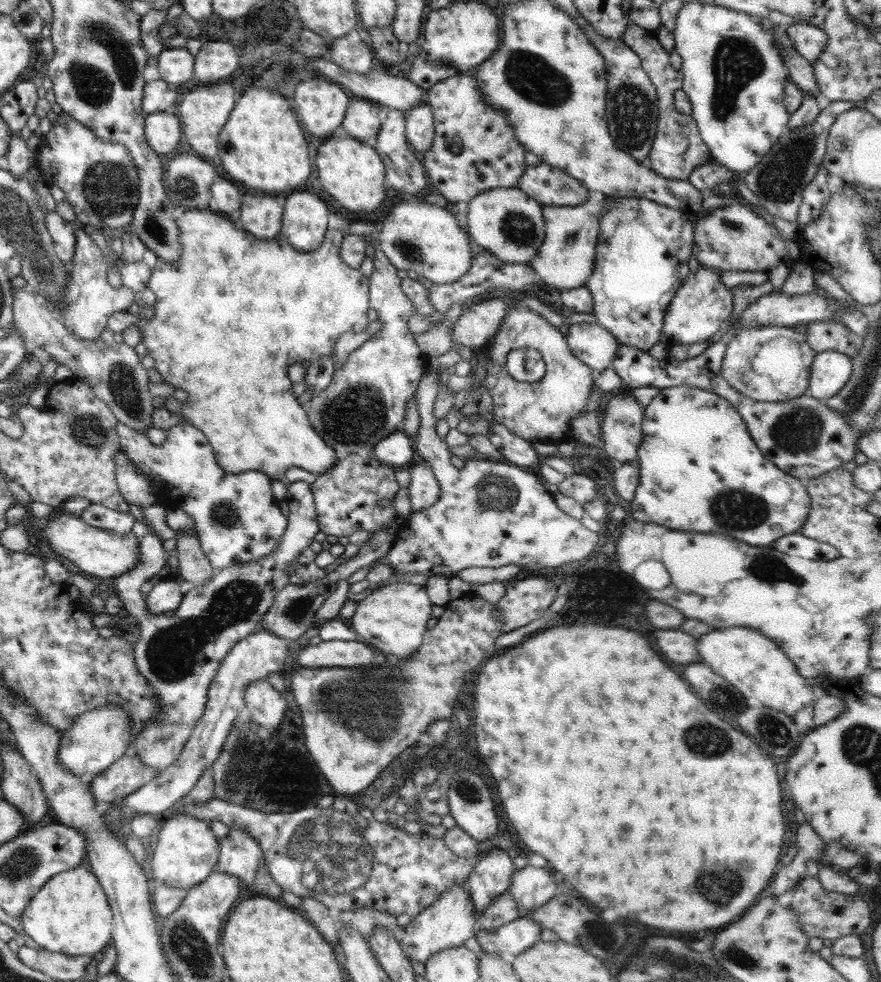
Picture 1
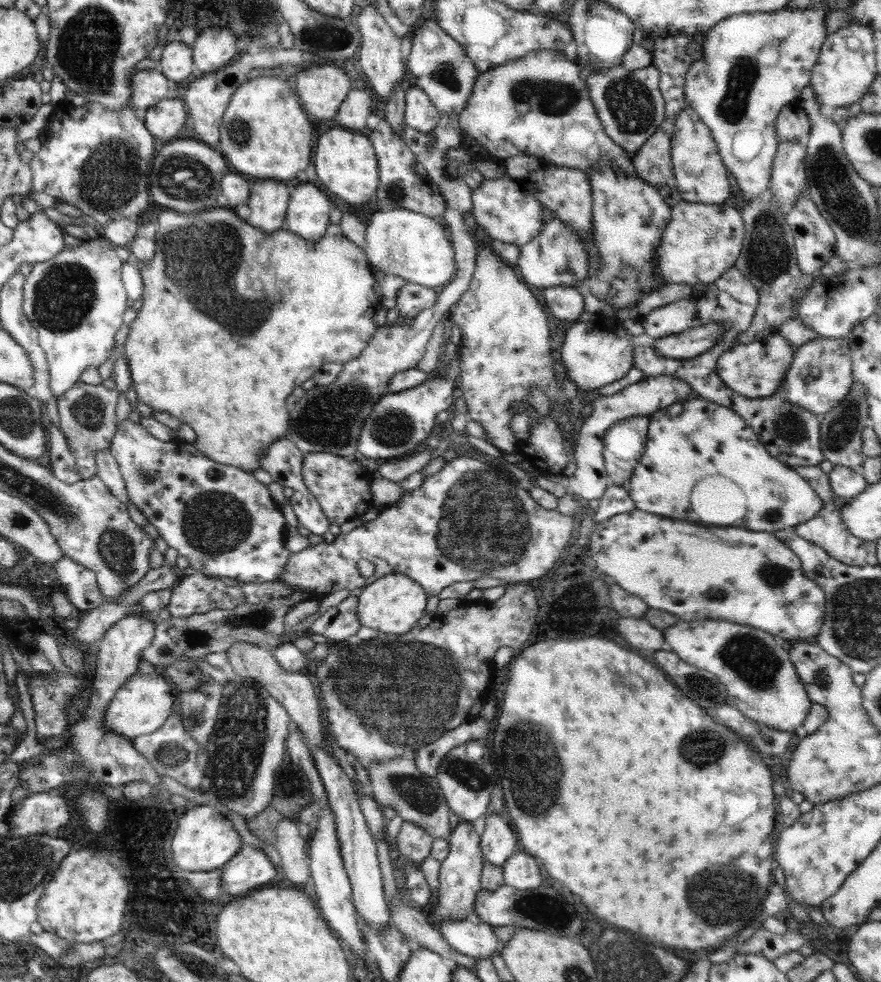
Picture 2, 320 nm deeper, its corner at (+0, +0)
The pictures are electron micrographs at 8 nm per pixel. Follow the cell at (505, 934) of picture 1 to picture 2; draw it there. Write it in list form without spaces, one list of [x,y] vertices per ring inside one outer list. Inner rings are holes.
[[[467,919],[442,921],[439,926],[439,931],[451,948],[466,956],[487,959],[490,959],[496,951],[500,954],[505,945],[505,940],[499,940],[494,929],[492,924],[483,920],[476,924]]]

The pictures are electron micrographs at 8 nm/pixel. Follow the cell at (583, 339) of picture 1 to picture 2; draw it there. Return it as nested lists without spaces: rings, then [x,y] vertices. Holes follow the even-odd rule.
[[[601,314],[592,316],[590,320],[579,320],[567,327],[564,343],[560,348],[563,371],[566,371],[570,381],[578,388],[578,393],[598,392],[599,388],[610,385],[624,377],[634,362],[633,336],[624,328],[618,326],[614,317],[605,318]]]

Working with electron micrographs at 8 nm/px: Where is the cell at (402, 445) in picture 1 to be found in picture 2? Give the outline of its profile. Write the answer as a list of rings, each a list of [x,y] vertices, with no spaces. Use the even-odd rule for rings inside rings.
[[[446,375],[428,378],[415,387],[396,394],[386,393],[375,402],[370,416],[361,426],[357,444],[359,452],[366,458],[377,461],[387,458],[400,459],[422,449],[436,426],[436,415],[442,410],[449,410],[457,395],[457,388]]]

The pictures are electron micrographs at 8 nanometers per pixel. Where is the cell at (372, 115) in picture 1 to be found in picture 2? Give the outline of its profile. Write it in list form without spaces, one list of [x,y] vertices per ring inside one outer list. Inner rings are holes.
[[[350,89],[334,120],[344,128],[361,130],[370,123],[371,95],[364,89]]]

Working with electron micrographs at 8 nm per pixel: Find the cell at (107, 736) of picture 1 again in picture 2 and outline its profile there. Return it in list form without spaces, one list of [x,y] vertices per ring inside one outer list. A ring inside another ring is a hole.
[[[161,670],[150,674],[133,674],[114,694],[104,715],[104,730],[114,732],[132,742],[136,736],[146,735],[158,730],[175,711],[175,686],[165,677]]]

